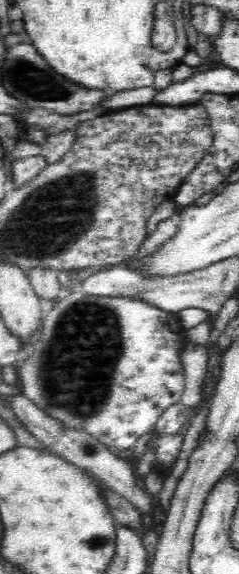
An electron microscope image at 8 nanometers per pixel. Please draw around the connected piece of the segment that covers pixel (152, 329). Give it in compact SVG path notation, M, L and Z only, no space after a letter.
M79 290L69 294L64 293L57 298L53 308L44 314L41 332L37 337L37 342L31 343L29 347L18 354L16 373L20 392L30 398L49 417L63 423L67 429L83 431L101 441L107 448L111 446L121 448L121 450L134 448L135 442L143 434L153 432L155 423L161 414L169 406L179 404L181 400L185 388L185 375L180 356L181 350L187 344L187 336L178 324L177 313L161 310L158 306L153 306L132 296L90 296L84 295L82 290Z

